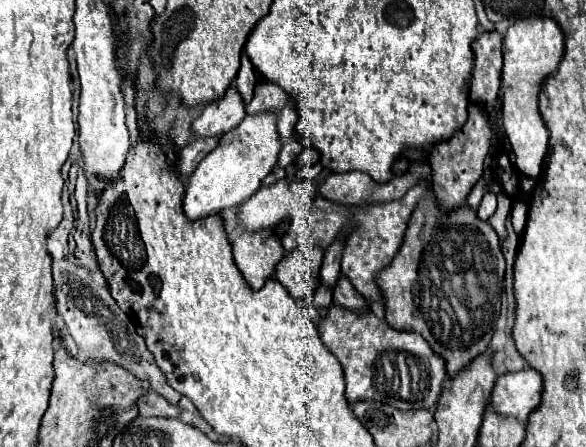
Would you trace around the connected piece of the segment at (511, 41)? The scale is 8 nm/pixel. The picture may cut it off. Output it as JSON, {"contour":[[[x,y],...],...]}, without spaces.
{"contour":[[[526,17],[512,23],[504,35],[502,67],[502,125],[516,153],[516,169],[528,177],[538,177],[548,151],[548,129],[538,111],[538,93],[548,75],[558,69],[564,57],[564,33],[550,17]]]}

